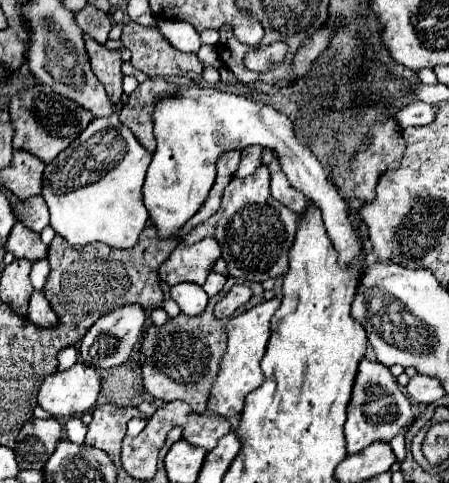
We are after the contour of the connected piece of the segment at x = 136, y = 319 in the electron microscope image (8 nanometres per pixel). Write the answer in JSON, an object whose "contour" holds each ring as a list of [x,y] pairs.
{"contour":[[[123,306],[115,312],[109,312],[107,316],[101,316],[81,340],[81,362],[93,368],[113,368],[127,362],[127,358],[131,356],[133,348],[139,344],[145,332],[145,320],[147,316],[141,306]]]}

